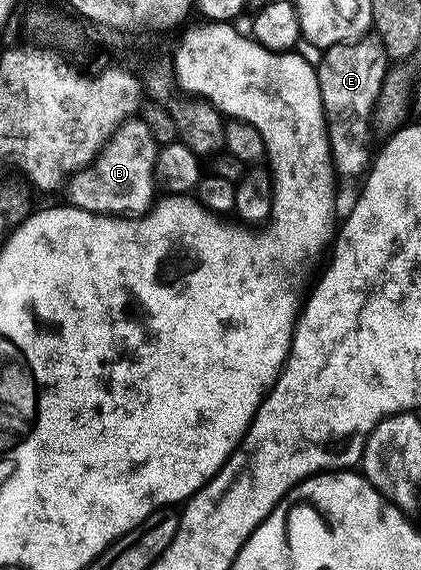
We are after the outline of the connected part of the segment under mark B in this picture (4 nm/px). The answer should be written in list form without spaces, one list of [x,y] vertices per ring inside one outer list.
[[[141,118],[125,120],[110,135],[110,141],[103,146],[102,151],[94,159],[94,163],[69,177],[64,188],[64,192],[70,195],[69,203],[75,208],[95,212],[101,216],[130,216],[149,212],[156,200],[156,195],[154,196],[154,188],[156,189],[154,163],[158,157],[159,147],[158,141],[152,138],[152,130],[148,130],[148,126]]]

